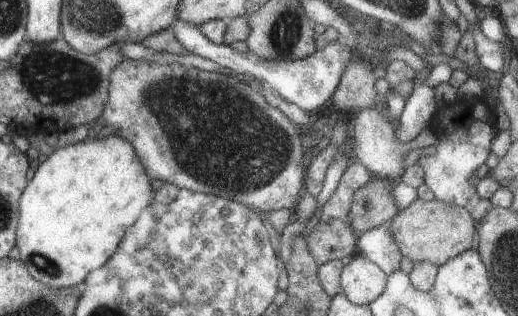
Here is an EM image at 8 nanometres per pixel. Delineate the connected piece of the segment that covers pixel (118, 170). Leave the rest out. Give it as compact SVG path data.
M114 134L102 139L94 138L90 141L78 142L76 144L70 144L62 148L56 148L51 155L48 155L47 159L43 163L39 164L35 171L34 177L31 181L28 181L26 189L20 199L20 219L17 229L17 246L19 248L20 259L26 264L30 270L30 274L38 279L41 283L47 284L49 287L55 289L73 288L79 281L85 279L85 275L101 265L107 263L107 259L115 253L117 245L122 243L124 235L127 233L127 229L139 219L141 211L149 205L151 197L153 197L153 186L151 183L151 175L146 171L146 167L143 165L138 152L129 140L126 140L123 136Z

